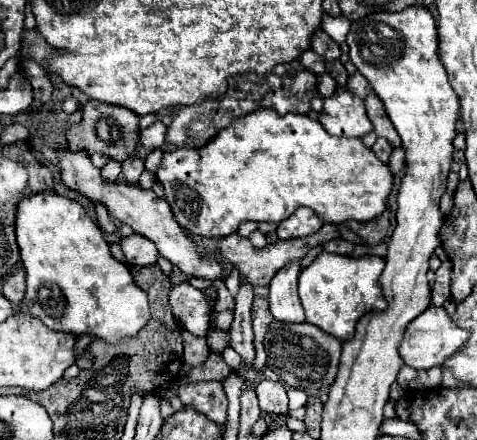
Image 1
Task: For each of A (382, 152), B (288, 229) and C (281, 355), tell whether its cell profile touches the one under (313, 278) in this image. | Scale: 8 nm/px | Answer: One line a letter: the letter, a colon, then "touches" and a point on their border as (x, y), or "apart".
A: apart
B: apart
C: touches (324, 331)

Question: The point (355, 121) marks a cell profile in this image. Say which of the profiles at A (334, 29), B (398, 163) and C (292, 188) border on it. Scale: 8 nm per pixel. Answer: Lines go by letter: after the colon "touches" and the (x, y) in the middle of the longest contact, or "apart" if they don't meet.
A: apart
B: apart
C: touches (337, 135)

